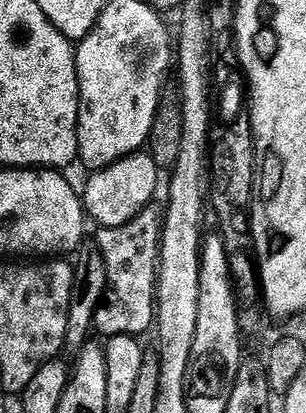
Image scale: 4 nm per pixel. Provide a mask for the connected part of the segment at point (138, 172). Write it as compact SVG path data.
M137 152L95 171L91 177L88 187L82 190L84 209L87 217L97 222L97 227L107 228L126 224L143 212L144 207L155 199L152 197L160 186L162 171L154 164L151 154Z

